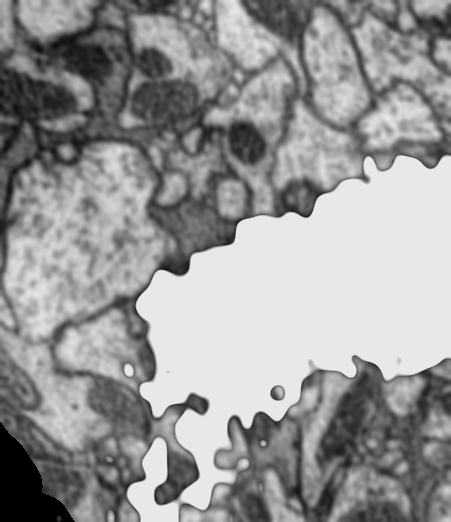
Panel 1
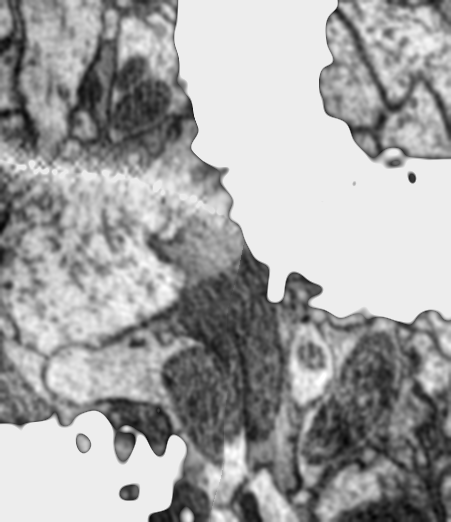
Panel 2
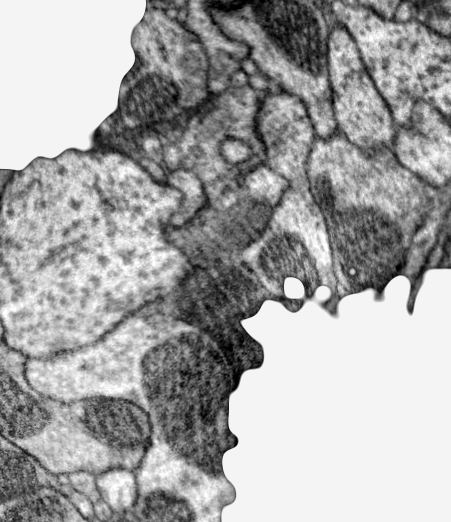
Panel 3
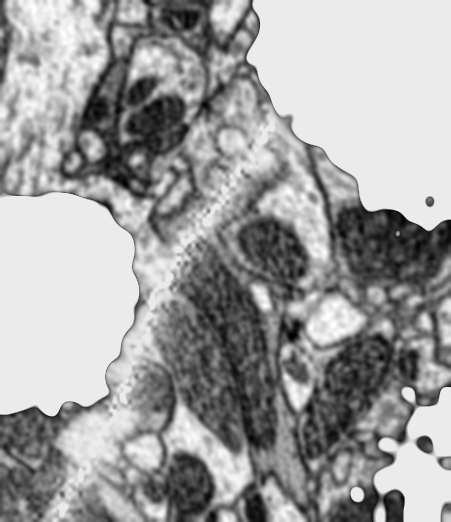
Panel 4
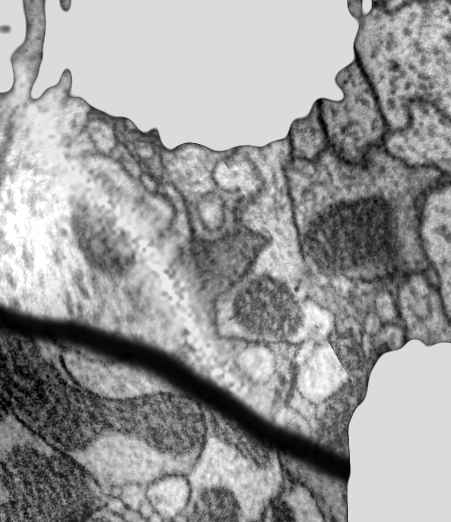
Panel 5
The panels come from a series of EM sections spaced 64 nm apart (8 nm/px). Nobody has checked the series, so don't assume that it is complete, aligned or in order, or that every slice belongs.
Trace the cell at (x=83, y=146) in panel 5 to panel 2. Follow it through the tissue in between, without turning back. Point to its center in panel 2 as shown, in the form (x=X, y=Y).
(x=71, y=148)

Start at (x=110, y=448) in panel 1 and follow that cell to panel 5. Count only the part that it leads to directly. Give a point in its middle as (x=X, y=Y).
(x=133, y=496)

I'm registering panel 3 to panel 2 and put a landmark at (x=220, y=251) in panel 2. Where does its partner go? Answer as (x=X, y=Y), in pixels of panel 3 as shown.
(x=226, y=235)

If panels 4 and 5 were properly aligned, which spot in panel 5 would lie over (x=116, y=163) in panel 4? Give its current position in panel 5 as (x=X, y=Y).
(x=122, y=152)

